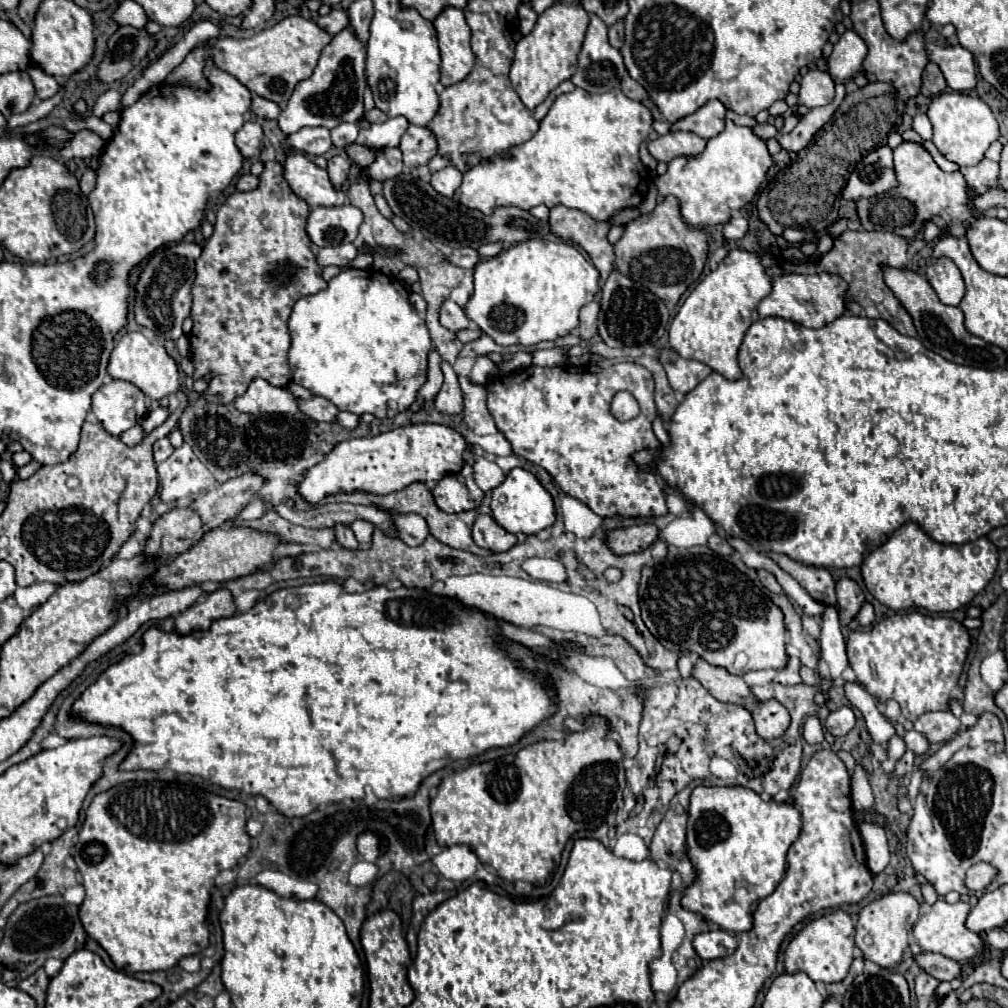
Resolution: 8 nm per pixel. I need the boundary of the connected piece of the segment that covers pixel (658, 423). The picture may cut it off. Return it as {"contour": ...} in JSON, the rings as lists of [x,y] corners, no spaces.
{"contour":[[[658,414],[656,420],[654,420],[654,434],[656,434],[656,438],[658,438],[664,446],[666,446],[666,442],[670,442],[670,436],[666,434],[666,426],[664,426],[662,414]]]}

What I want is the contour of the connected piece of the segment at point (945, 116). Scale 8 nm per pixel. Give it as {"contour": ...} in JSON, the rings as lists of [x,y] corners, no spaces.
{"contour":[[[942,92],[932,100],[926,114],[934,126],[932,142],[936,144],[936,148],[944,158],[956,162],[958,166],[978,164],[984,158],[984,152],[988,150],[988,146],[1000,136],[998,122],[992,110],[980,98],[974,98],[962,92]]]}

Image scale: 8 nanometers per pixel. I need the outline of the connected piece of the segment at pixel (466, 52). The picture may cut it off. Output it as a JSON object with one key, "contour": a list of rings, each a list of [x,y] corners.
{"contour":[[[448,6],[434,20],[440,46],[440,82],[444,86],[456,84],[468,76],[474,66],[470,50],[470,28],[460,8]]]}

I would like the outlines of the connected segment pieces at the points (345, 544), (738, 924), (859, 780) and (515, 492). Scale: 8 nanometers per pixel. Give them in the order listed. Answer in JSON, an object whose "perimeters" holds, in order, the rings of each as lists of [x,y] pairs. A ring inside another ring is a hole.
{"perimeters":[[[[338,524],[334,528],[334,532],[336,532],[336,540],[338,540],[338,544],[342,548],[346,548],[346,550],[358,550],[358,540],[354,538],[354,534],[352,534],[352,530],[348,526]]],[[[696,786],[690,794],[690,808],[688,808],[688,828],[686,828],[686,854],[690,854],[690,862],[694,862],[694,870],[696,870],[696,880],[684,890],[682,894],[682,900],[680,904],[686,908],[686,910],[692,910],[692,912],[698,912],[702,914],[704,918],[710,918],[712,922],[716,922],[722,930],[728,930],[728,932],[734,932],[734,934],[740,934],[740,932],[746,932],[752,928],[752,914],[754,910],[758,908],[758,902],[762,898],[766,898],[768,894],[774,892],[774,888],[778,886],[778,882],[782,880],[784,872],[786,872],[786,852],[790,848],[790,844],[798,838],[800,834],[800,814],[798,810],[794,808],[792,802],[774,802],[774,800],[762,800],[754,790],[750,788],[744,788],[744,786]]],[[[856,766],[856,772],[852,776],[852,805],[854,809],[864,810],[868,814],[872,812],[872,806],[874,806],[872,790],[862,766]]],[[[514,468],[512,472],[506,474],[504,482],[496,486],[490,492],[490,508],[492,508],[492,518],[512,534],[538,534],[544,528],[550,528],[554,524],[554,502],[552,496],[542,488],[542,484],[536,480],[534,474]]]]}

